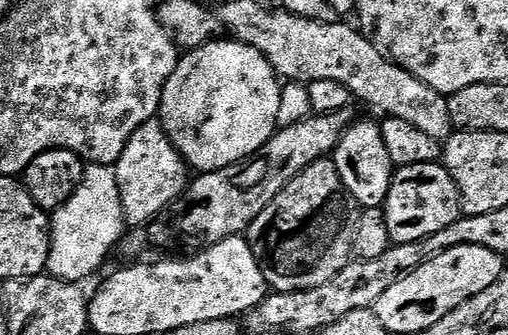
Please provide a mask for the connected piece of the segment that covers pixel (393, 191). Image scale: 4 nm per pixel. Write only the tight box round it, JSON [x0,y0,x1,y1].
[384,163,462,244]

